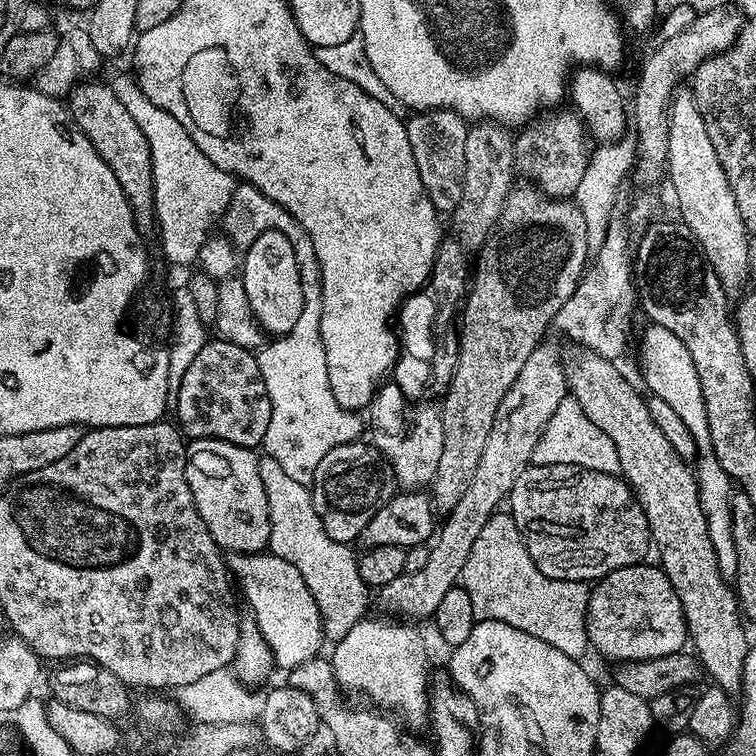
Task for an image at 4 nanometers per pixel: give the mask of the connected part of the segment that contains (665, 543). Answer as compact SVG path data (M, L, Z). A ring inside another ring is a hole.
M584 350L581 356L566 368L568 377L568 391L571 399L582 406L582 414L614 442L618 450L618 462L620 463L619 475L623 477L632 495L642 506L642 510L648 519L648 531L654 552L660 555L659 567L670 578L670 586L674 586L674 594L678 594L678 602L682 602L682 614L688 627L688 639L695 655L700 661L700 667L705 673L712 675L711 683L723 692L736 694L741 691L744 682L744 663L750 647L750 641L744 637L744 624L742 609L736 599L735 591L719 573L718 560L715 558L714 546L710 542L710 534L707 533L707 524L702 505L699 501L699 486L696 484L696 476L690 467L689 461L674 450L670 438L658 430L658 422L650 418L647 399L616 369L613 361L602 358L596 353Z

